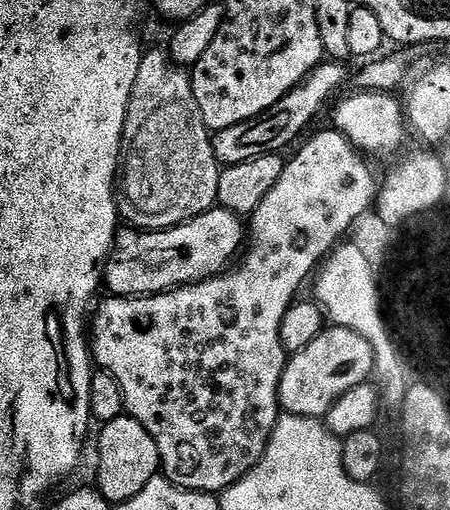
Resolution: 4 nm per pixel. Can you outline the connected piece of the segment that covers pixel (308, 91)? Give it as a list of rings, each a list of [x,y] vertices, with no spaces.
[[[339,63],[318,65],[310,76],[306,77],[292,93],[285,95],[285,99],[276,103],[268,113],[214,134],[215,158],[220,166],[249,163],[249,159],[257,159],[270,153],[282,154],[283,149],[289,148],[291,144],[294,146],[304,136],[302,133],[314,123],[315,116],[326,107],[327,100],[346,83],[347,73],[343,69],[346,68]]]

